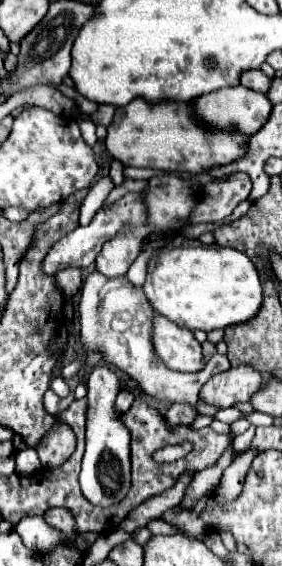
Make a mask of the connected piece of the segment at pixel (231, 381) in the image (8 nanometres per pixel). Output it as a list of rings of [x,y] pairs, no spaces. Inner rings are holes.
[[[229,368],[205,382],[199,400],[217,408],[229,408],[237,402],[249,402],[249,398],[259,390],[261,374],[253,368]]]

